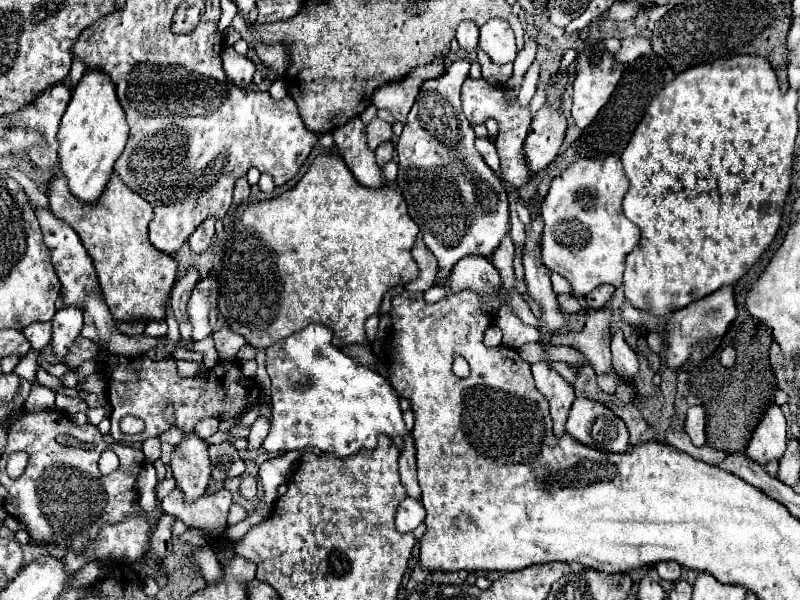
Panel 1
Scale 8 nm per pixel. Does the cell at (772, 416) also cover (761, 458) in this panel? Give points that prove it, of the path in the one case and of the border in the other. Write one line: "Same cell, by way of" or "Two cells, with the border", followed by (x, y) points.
Same cell, by way of (759, 456)

